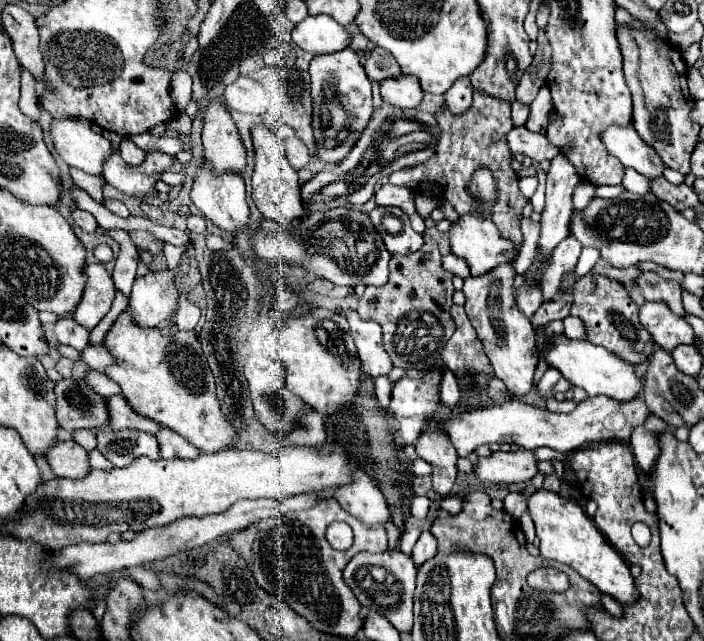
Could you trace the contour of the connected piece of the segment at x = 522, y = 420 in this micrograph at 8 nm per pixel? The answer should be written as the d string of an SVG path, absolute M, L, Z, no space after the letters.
M589 397L577 405L571 413L553 413L535 405L527 405L523 401L511 399L501 405L479 407L473 411L457 413L451 419L441 421L441 431L451 439L459 457L467 457L479 445L487 443L515 443L523 449L549 447L561 453L577 451L593 441L623 441L629 443L631 431L637 425L643 425L649 417L649 409L641 397L631 401L611 401L607 397Z

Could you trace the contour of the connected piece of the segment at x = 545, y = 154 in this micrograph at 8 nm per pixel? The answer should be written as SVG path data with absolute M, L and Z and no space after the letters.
M513 127L507 133L507 143L513 155L521 153L525 157L529 157L531 161L539 163L543 159L551 159L551 143L543 137L543 135L535 135L531 131L527 131L525 127Z

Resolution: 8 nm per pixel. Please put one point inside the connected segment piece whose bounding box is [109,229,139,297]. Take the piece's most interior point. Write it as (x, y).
(124, 273)

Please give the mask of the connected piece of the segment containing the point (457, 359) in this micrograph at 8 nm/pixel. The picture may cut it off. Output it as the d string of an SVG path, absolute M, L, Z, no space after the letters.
M453 305L451 315L457 323L457 329L441 353L443 363L457 377L463 377L465 369L473 369L475 373L485 373L491 367L491 363L487 361L483 345L475 333L465 309L459 305Z

